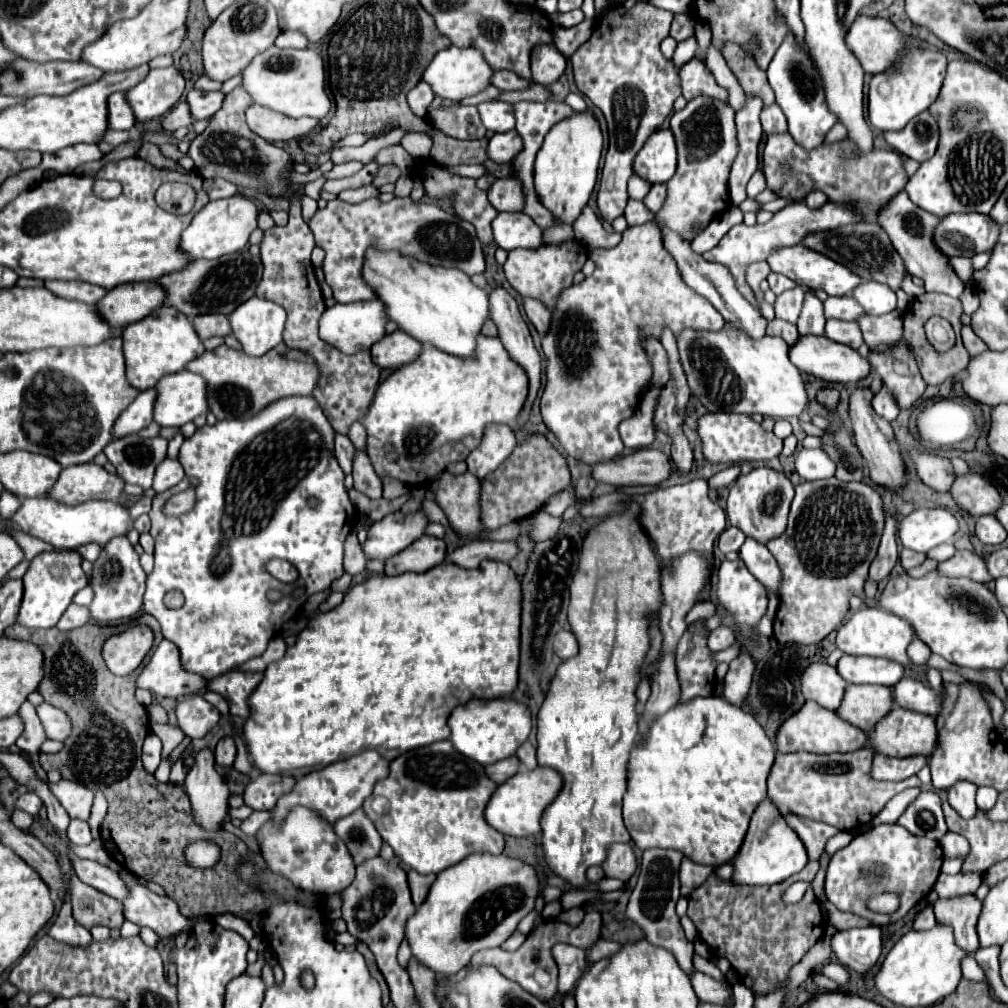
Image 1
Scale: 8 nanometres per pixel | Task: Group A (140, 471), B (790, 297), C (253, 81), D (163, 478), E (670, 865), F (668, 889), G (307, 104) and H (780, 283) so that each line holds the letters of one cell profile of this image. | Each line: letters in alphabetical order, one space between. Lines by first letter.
A
B
C G
D
E F
H

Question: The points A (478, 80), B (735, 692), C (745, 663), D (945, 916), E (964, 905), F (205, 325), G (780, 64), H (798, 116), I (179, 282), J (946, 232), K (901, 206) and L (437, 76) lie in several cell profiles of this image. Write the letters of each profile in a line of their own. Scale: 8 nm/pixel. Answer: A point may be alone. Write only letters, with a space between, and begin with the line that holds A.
A L
B C
D E
F
G H
I
J
K

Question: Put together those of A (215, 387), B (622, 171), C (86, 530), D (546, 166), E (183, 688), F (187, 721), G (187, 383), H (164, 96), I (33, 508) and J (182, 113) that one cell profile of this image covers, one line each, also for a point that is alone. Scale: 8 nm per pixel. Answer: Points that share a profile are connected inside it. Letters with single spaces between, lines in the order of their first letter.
A
B
C I
D
E
F
G
H
J

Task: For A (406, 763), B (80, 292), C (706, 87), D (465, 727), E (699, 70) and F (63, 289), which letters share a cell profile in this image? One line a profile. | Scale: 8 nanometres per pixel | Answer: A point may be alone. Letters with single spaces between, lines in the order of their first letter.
A
B F
C E
D

